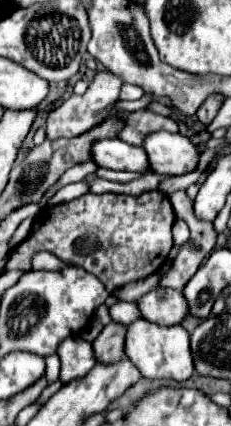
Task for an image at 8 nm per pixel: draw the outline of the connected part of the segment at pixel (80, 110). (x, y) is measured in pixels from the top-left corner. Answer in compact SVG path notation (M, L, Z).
M99 70L93 76L93 80L89 82L89 88L83 96L71 96L61 106L57 106L55 110L49 112L47 138L51 138L51 140L55 140L55 138L75 138L75 136L81 136L83 132L89 132L91 128L95 128L95 124L107 120L107 116L111 116L111 112L115 110L115 104L119 102L121 86L123 86L123 78L115 76L109 70Z

